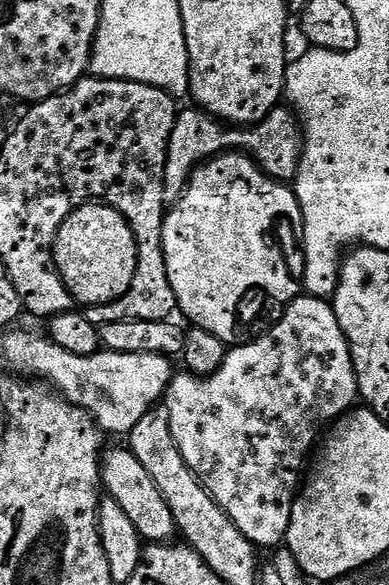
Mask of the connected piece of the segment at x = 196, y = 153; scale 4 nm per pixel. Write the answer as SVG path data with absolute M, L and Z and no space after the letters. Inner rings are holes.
M287 105L275 106L261 122L250 126L233 126L221 122L219 118L199 108L181 109L174 120L174 128L170 132L168 151L166 152L166 168L164 169L164 200L171 204L181 198L192 178L196 167L225 152L243 152L256 161L256 165L269 174L274 181L285 184L295 179L300 167L300 151L302 149L302 131L299 121Z

